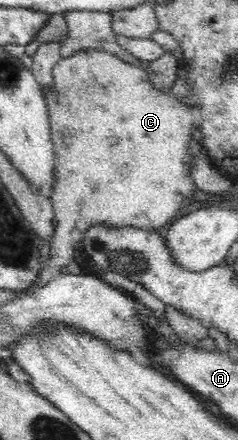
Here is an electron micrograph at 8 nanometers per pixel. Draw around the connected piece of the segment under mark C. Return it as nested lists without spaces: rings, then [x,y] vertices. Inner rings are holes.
[[[87,49],[77,51],[68,58],[61,60],[54,66],[53,71],[54,84],[52,91],[43,92],[45,101],[47,102],[47,111],[49,114],[49,123],[51,128],[51,139],[54,143],[56,151],[56,162],[54,166],[53,194],[51,201],[55,212],[55,218],[58,221],[55,227],[54,236],[50,242],[50,258],[44,259],[41,264],[39,277],[35,280],[35,288],[42,288],[51,278],[52,274],[60,273],[60,270],[70,264],[73,260],[74,242],[83,240],[85,230],[96,223],[104,223],[108,227],[138,227],[140,229],[160,230],[166,229],[172,224],[178,212],[182,212],[184,206],[188,204],[188,200],[192,194],[197,191],[194,178],[190,175],[190,164],[188,160],[191,158],[188,154],[188,146],[192,140],[192,132],[198,125],[199,118],[196,106],[188,99],[176,98],[172,92],[163,92],[157,90],[151,84],[148,78],[148,72],[144,71],[144,67],[128,64],[124,60],[117,58],[114,54],[109,54],[97,49]]]

